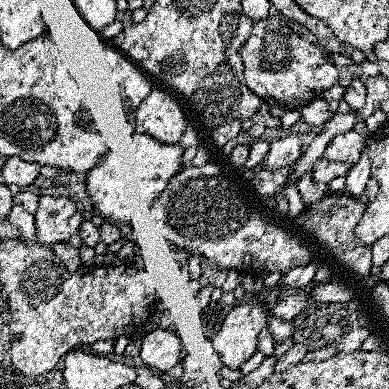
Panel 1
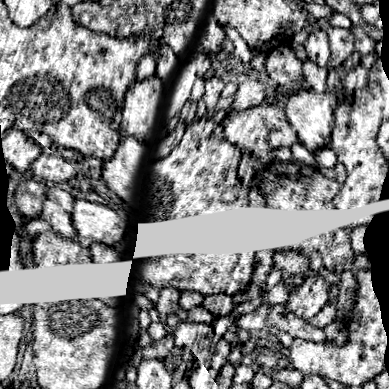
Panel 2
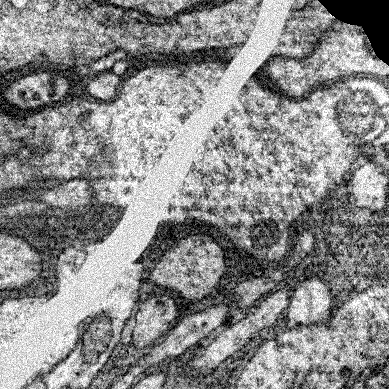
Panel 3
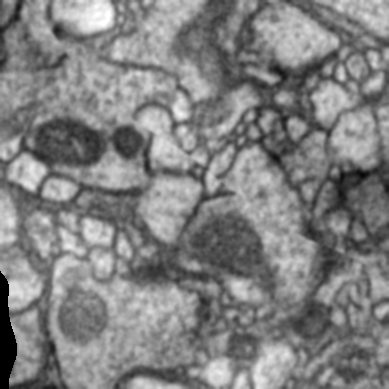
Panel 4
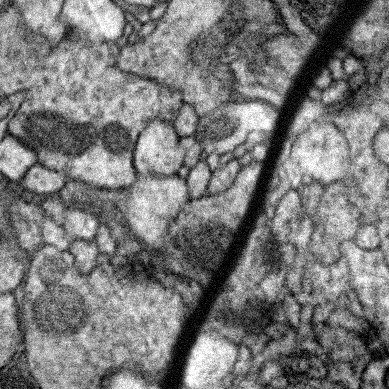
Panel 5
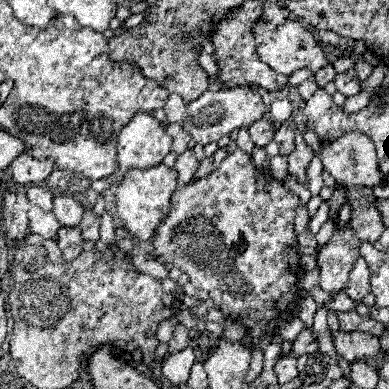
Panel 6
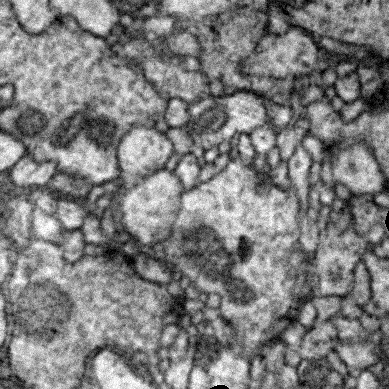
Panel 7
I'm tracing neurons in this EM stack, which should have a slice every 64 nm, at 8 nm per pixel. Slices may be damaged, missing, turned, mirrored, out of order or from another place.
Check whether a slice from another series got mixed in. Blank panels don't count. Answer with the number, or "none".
3

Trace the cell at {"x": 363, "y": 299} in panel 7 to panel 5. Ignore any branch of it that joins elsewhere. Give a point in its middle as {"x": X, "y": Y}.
{"x": 331, "y": 280}

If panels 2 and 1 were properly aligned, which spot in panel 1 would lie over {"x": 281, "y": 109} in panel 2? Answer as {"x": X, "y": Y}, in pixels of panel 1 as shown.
{"x": 321, "y": 152}

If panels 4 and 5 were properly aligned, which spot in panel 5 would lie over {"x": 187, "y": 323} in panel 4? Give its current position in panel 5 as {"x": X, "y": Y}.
{"x": 169, "y": 327}

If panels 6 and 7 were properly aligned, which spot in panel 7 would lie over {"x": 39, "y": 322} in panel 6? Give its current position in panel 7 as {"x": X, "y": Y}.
{"x": 39, "y": 326}

